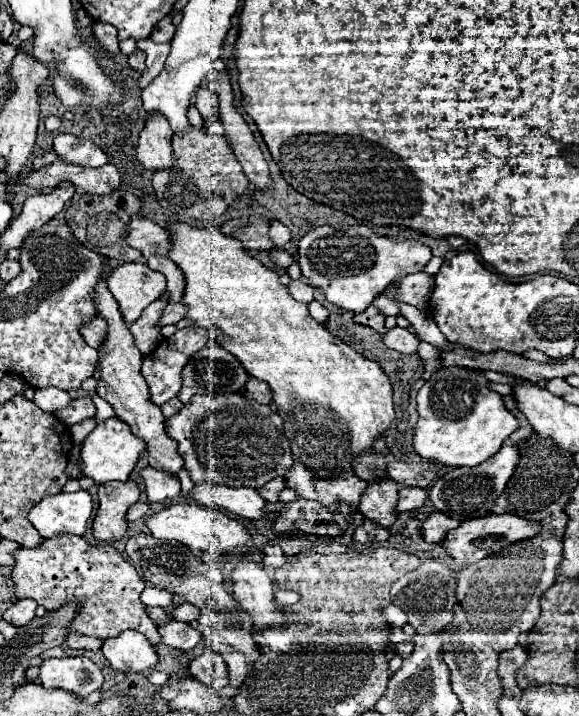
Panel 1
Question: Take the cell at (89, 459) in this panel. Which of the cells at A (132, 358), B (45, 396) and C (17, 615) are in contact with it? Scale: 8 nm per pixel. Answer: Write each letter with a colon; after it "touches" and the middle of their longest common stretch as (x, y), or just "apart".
A: touches (132, 432)
B: apart
C: apart

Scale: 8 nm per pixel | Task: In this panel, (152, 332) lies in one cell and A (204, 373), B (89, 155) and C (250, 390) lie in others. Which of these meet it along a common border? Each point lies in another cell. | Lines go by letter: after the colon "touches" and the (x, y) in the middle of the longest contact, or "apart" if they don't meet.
A: apart
B: apart
C: apart

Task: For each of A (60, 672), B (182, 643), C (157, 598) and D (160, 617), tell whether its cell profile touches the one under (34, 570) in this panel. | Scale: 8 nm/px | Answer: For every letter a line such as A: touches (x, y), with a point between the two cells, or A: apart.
A: apart
B: touches (159, 634)
C: touches (140, 596)
D: touches (150, 617)

